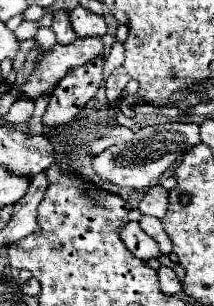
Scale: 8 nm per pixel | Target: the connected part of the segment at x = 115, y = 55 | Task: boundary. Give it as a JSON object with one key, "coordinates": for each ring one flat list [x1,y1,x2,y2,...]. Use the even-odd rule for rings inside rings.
{"coordinates":[[116,40,114,46,110,48,110,54,104,58,104,74,102,74,102,78,106,80,110,76,110,72,114,68,118,68,122,62,124,62,124,44]]}

